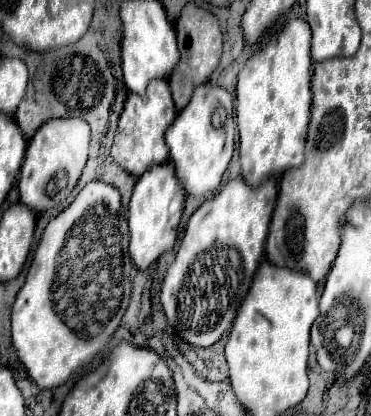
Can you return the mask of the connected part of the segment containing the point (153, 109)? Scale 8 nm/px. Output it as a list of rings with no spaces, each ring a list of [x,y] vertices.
[[[159,78],[159,80],[151,82],[147,86],[145,96],[139,96],[139,94],[131,92],[127,96],[127,102],[125,102],[123,112],[119,116],[115,142],[113,142],[113,148],[111,148],[113,160],[133,176],[141,176],[151,164],[167,162],[169,150],[167,150],[167,144],[163,140],[163,134],[173,124],[175,116],[177,116],[177,112],[175,112],[173,100],[171,100],[167,80]]]

